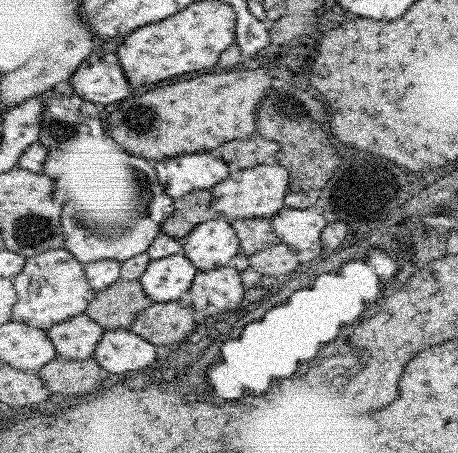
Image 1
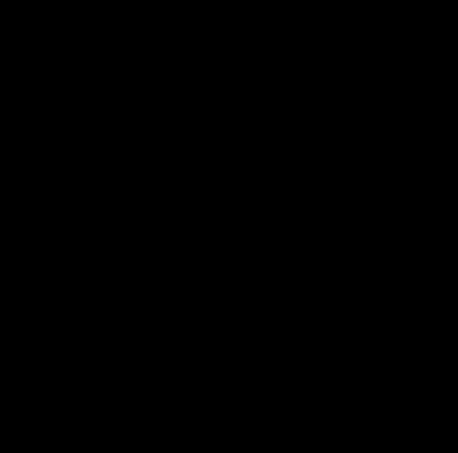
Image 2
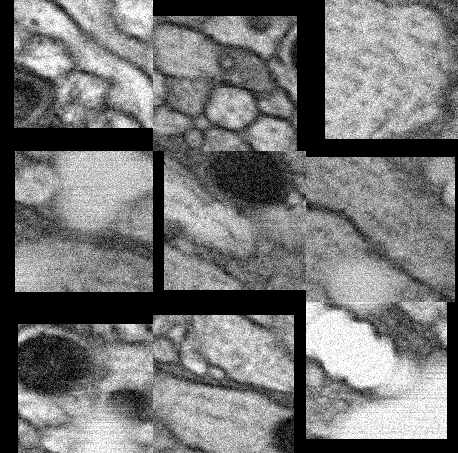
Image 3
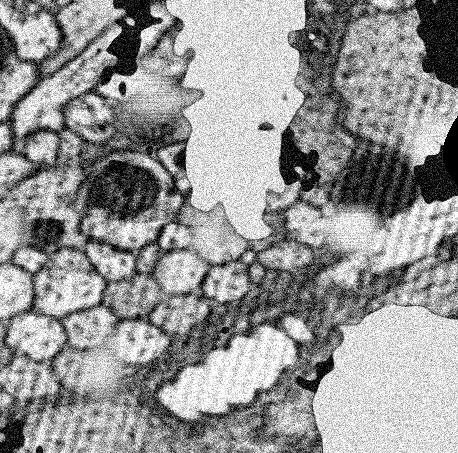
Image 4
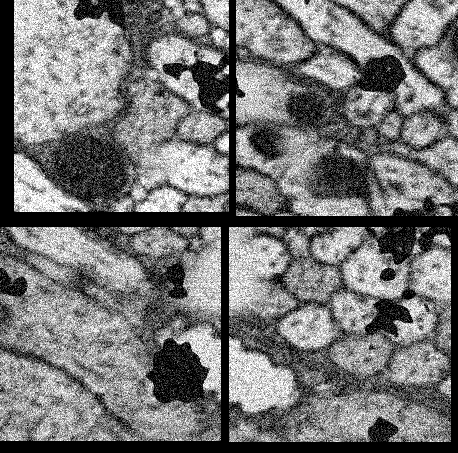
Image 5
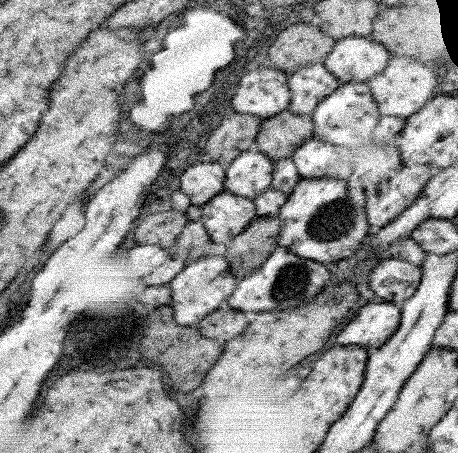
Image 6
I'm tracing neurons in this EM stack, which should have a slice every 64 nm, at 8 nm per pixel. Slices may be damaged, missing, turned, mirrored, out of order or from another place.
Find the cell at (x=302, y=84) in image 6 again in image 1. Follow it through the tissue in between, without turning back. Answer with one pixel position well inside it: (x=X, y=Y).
(x=77, y=340)

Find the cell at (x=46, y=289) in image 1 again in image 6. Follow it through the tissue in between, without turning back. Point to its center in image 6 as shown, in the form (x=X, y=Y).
(x=346, y=116)

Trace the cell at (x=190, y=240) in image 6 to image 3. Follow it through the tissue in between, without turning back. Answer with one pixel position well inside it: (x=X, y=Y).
(x=190, y=96)

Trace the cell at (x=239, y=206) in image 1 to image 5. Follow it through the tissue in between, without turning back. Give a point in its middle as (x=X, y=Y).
(x=194, y=169)

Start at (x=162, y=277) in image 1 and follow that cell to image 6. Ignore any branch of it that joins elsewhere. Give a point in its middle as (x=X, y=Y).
(x=247, y=176)

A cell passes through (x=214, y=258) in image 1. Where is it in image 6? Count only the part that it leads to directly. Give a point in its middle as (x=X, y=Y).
(x=222, y=217)

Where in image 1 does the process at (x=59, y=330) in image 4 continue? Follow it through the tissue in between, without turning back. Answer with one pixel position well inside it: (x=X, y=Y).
(x=26, y=348)

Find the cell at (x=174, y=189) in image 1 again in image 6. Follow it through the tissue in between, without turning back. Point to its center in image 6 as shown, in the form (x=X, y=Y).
(x=275, y=284)

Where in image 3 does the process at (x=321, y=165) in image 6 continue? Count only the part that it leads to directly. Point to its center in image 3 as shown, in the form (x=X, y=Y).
(x=57, y=440)

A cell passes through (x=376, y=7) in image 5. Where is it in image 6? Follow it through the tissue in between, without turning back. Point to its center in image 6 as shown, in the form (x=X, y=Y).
(x=400, y=437)

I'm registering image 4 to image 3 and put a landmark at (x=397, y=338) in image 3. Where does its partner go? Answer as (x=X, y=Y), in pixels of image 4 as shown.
(x=201, y=353)

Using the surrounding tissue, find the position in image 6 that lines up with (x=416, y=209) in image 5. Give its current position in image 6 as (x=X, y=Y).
(x=398, y=159)

